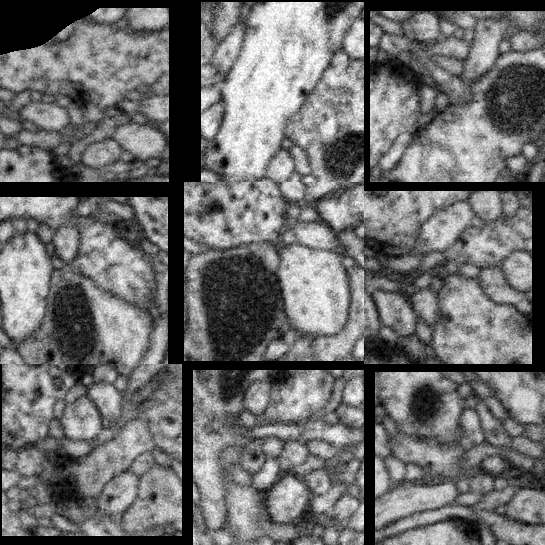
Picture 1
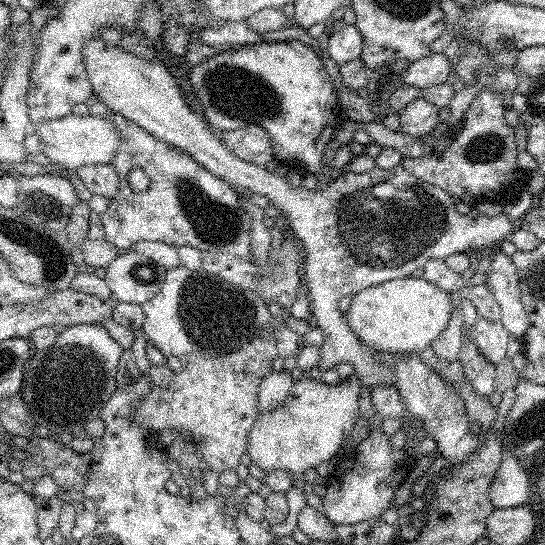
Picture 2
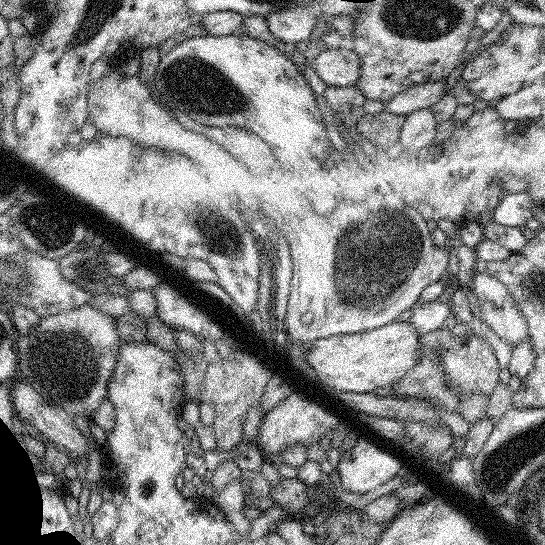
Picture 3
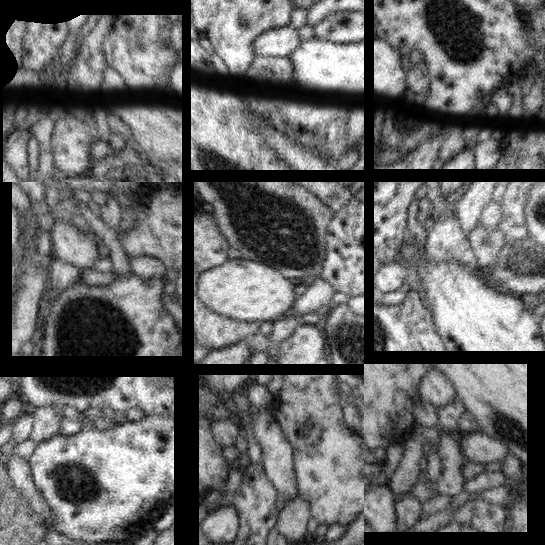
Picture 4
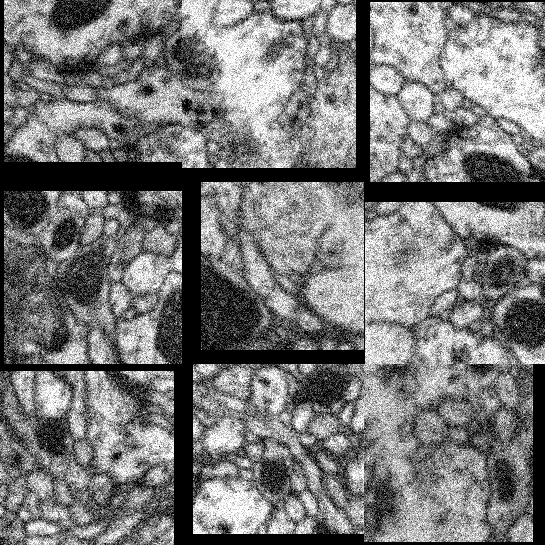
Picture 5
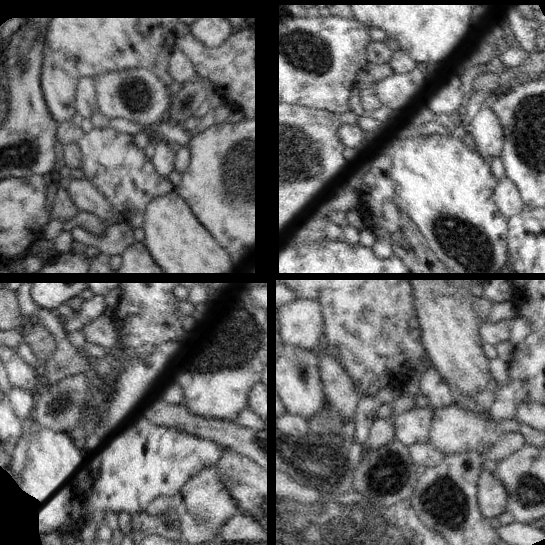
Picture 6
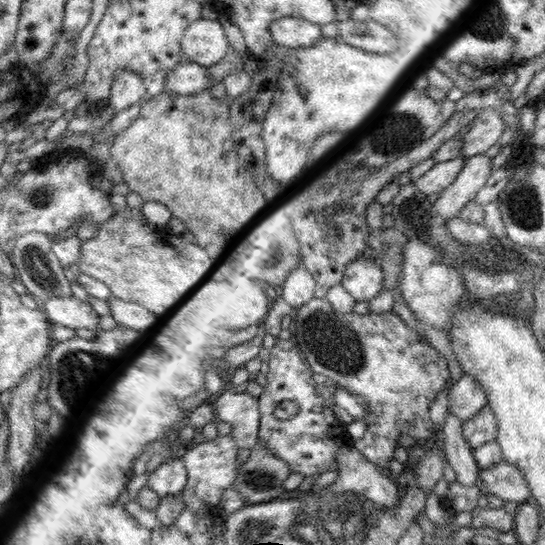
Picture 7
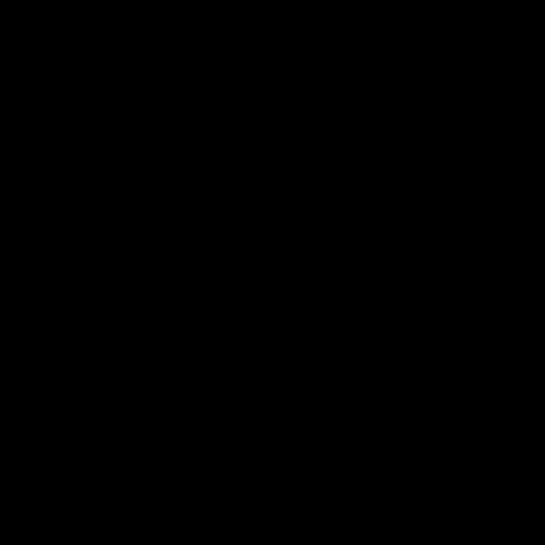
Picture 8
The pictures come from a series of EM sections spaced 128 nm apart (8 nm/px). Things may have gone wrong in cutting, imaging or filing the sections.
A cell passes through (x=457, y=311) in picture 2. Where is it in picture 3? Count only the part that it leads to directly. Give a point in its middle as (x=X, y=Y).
(x=422, y=381)

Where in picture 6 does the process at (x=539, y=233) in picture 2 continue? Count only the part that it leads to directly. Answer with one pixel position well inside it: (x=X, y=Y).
(x=309, y=62)

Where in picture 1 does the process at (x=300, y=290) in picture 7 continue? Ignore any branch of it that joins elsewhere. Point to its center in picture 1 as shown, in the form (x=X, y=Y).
(x=312, y=235)

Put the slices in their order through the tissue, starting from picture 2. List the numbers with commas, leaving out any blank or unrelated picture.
2, 3, 6, 5, 7, 4, 1

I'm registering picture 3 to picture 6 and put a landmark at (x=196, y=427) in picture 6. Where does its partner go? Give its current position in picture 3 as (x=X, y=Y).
(x=155, y=338)

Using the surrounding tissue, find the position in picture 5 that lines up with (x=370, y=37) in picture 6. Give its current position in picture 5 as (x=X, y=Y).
(x=476, y=114)

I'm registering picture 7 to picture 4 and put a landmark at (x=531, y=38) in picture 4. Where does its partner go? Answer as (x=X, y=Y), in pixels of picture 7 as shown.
(x=540, y=16)

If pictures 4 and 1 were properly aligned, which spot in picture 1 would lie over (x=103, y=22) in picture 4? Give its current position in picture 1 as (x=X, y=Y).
(x=79, y=520)

